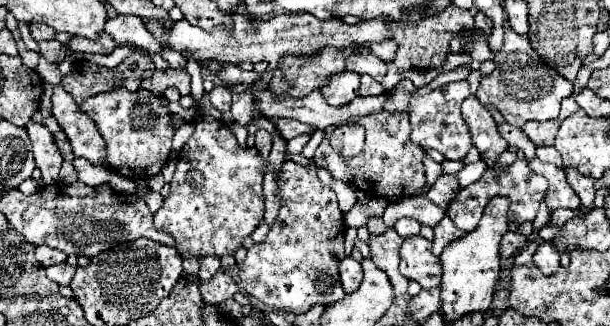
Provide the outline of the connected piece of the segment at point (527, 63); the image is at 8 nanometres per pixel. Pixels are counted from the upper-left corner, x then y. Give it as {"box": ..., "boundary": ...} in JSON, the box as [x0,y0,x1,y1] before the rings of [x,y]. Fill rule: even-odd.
{"box":[477,27,573,127],"boundary":[[[505,27],[505,43],[501,53],[495,57],[495,71],[491,75],[483,75],[481,85],[477,89],[477,99],[489,107],[493,105],[507,123],[521,127],[525,121],[549,121],[559,117],[563,97],[573,93],[573,83],[561,77],[555,69],[545,65],[539,55],[529,47],[527,35],[519,35]]]}

